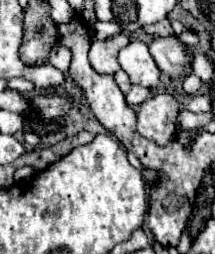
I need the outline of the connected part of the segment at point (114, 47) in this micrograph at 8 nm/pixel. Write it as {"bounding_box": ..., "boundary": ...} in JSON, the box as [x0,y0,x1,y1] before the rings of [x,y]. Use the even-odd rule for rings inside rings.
{"bounding_box":[90,33,128,73],"boundary":[[[118,33],[114,37],[108,37],[104,41],[92,41],[90,47],[90,63],[98,73],[116,73],[116,69],[120,69],[116,55],[120,51],[120,47],[124,47],[128,43],[128,37],[124,33]]]}

